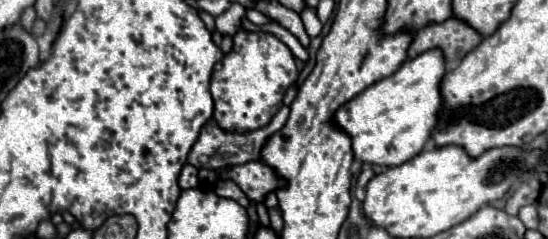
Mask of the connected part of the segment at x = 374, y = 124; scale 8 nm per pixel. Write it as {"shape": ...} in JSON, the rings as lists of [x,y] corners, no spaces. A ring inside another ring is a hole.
{"shape":[[[440,48],[422,52],[404,62],[396,74],[372,84],[338,108],[336,124],[352,138],[356,160],[378,166],[398,166],[420,154],[438,122],[442,108],[440,82],[444,72],[446,62]]]}

